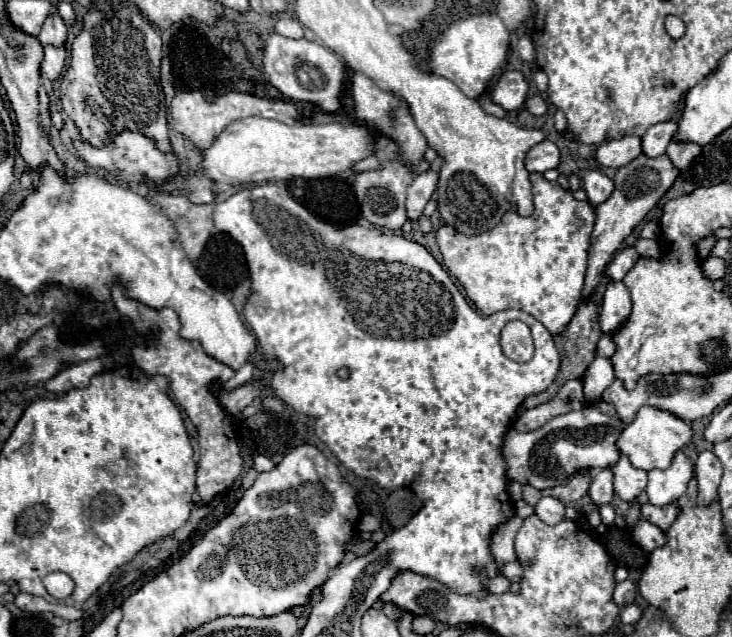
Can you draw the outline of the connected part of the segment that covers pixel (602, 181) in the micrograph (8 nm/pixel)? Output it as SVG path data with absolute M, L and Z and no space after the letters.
M588 170L586 176L582 178L582 184L584 184L584 190L588 194L588 200L594 206L598 206L604 200L608 200L612 190L614 190L612 180L604 172L600 172L600 170Z

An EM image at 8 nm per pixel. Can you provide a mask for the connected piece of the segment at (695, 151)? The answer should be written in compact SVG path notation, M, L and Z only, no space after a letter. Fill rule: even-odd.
M670 142L666 154L670 156L670 160L680 168L688 168L690 162L702 152L702 146L700 144L694 144L694 142Z

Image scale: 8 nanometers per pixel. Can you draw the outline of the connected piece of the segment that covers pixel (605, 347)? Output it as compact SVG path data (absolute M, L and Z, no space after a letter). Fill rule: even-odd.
M602 336L600 340L598 340L598 356L606 356L606 358L612 358L614 356L614 352L616 352L616 344L614 344L614 340L610 338L610 336Z

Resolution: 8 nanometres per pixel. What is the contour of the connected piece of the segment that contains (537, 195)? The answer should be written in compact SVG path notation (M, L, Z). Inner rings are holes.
M532 174L532 186L534 214L530 218L518 216L512 208L494 230L474 238L466 238L442 224L436 230L436 242L444 256L444 266L464 286L466 296L478 310L488 316L508 308L524 310L540 320L550 334L560 334L582 300L590 246L590 238L582 240L582 234L592 234L594 208L576 200L572 192L558 184L546 182L542 174ZM554 234L562 234L562 238L554 238ZM522 278L526 278L526 296L518 290Z

